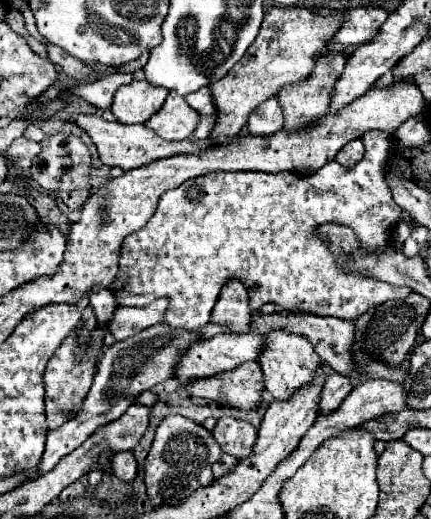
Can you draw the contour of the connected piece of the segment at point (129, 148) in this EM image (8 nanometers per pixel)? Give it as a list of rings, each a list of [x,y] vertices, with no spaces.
[[[99,113],[95,115],[71,115],[69,117],[71,123],[79,125],[95,143],[97,151],[99,151],[99,159],[109,165],[109,167],[121,167],[123,171],[129,171],[133,167],[139,167],[139,165],[147,165],[151,161],[157,161],[157,159],[165,159],[165,157],[171,157],[171,155],[177,155],[177,153],[199,153],[203,149],[207,149],[209,145],[215,145],[215,141],[211,139],[205,139],[205,141],[191,141],[191,139],[183,139],[183,141],[165,141],[161,139],[159,135],[155,135],[151,129],[147,129],[145,125],[125,125],[125,123],[109,123],[105,121]]]

